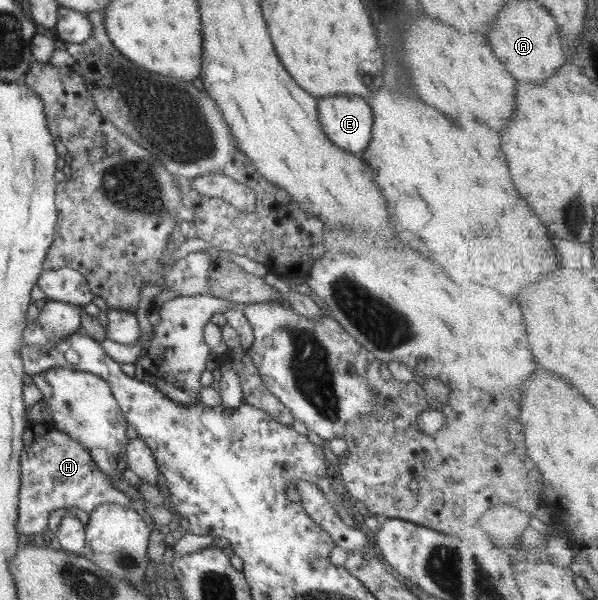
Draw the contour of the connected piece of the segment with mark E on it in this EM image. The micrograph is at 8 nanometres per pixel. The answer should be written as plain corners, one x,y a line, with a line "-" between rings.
337,94
316,99
319,125
338,148
361,153
370,140
372,113
365,99

